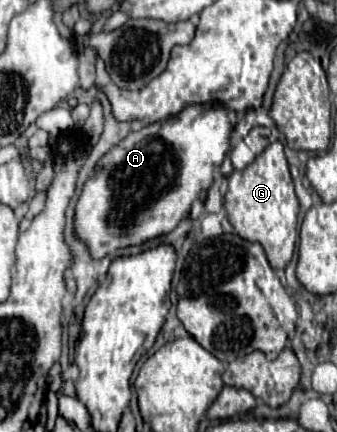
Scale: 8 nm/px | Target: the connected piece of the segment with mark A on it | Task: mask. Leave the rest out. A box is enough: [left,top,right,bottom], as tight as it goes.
[75,105,229,259]

